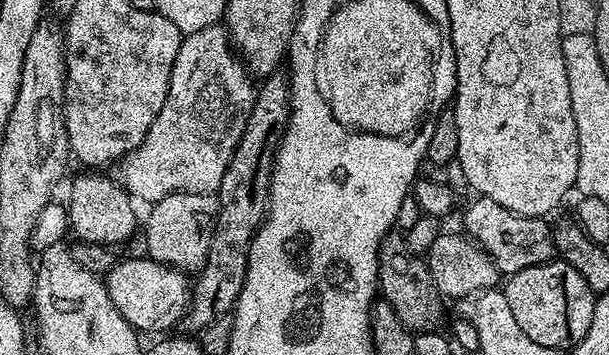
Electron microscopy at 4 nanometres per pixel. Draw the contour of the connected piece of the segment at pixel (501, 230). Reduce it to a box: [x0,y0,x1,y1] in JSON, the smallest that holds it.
[463,197,556,277]

